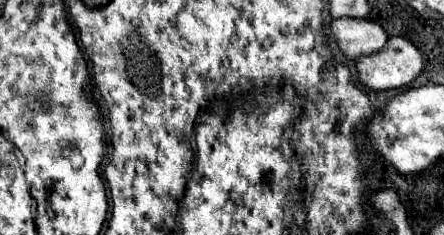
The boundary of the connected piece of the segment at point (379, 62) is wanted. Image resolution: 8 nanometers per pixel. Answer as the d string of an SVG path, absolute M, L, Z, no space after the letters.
M389 37L389 47L381 55L357 59L361 81L377 91L411 85L425 71L425 65L423 53L403 37Z

